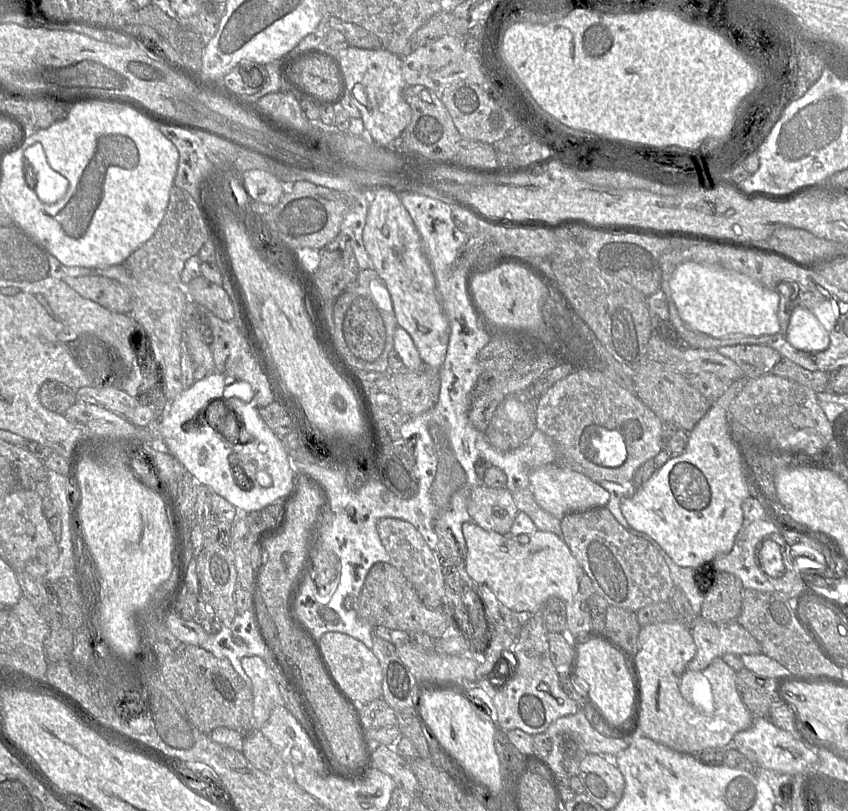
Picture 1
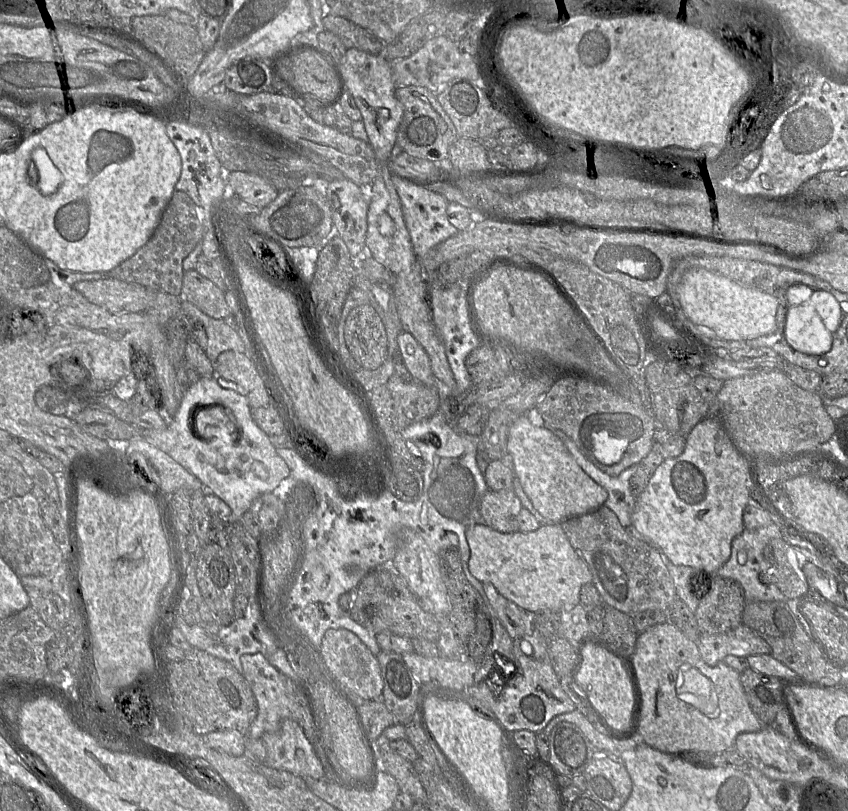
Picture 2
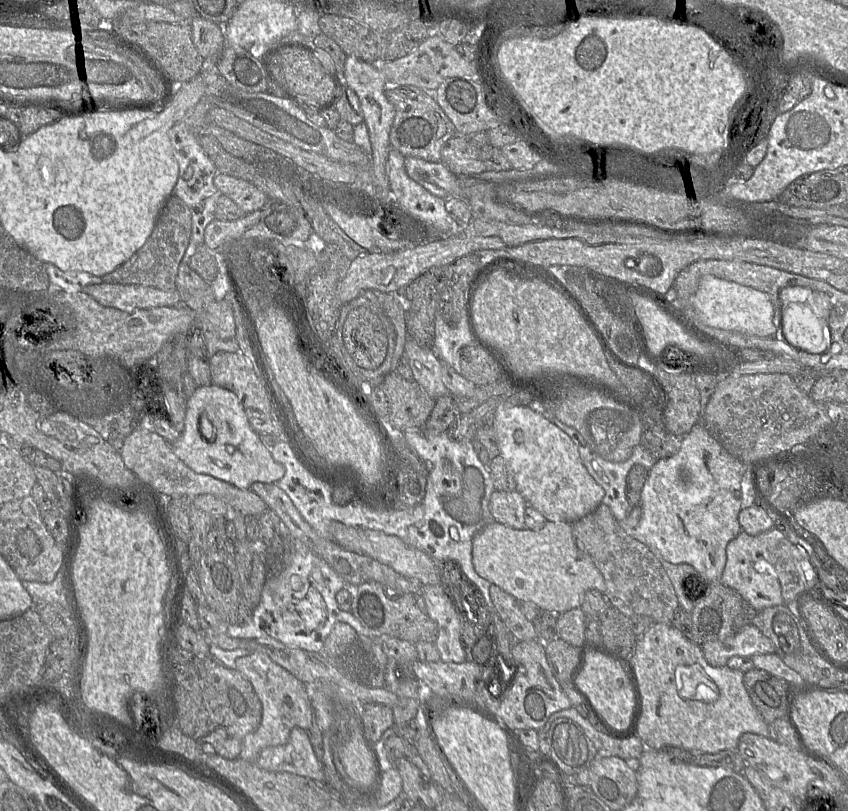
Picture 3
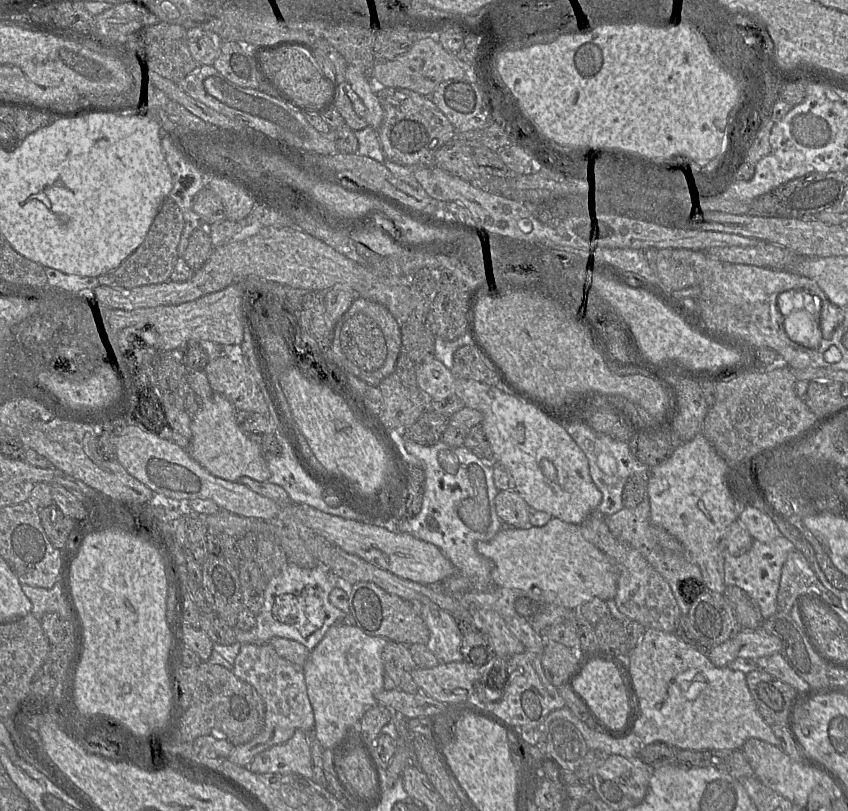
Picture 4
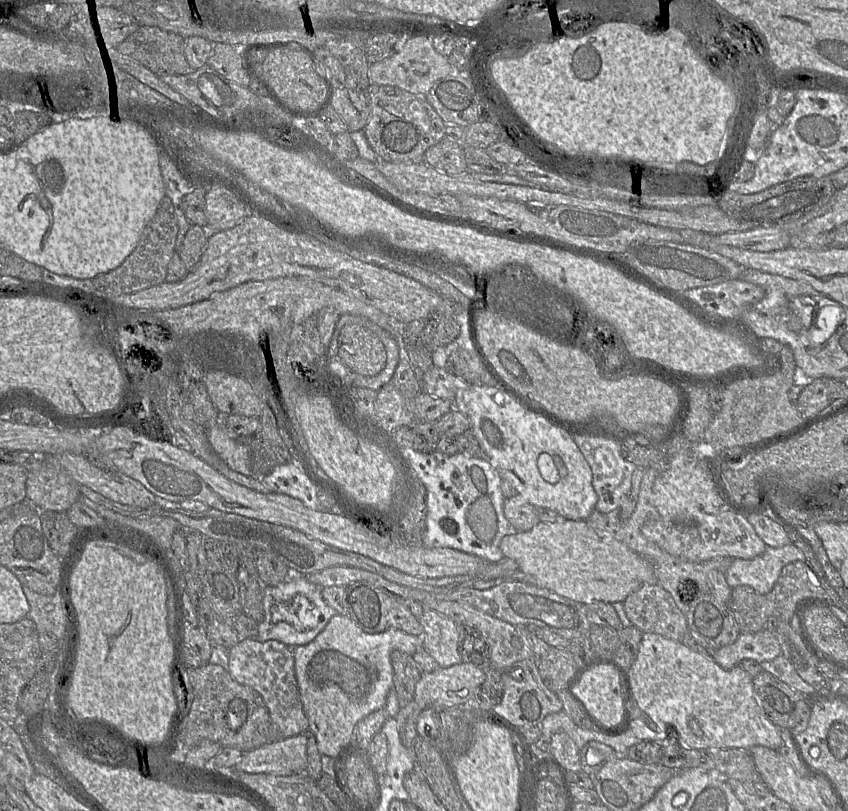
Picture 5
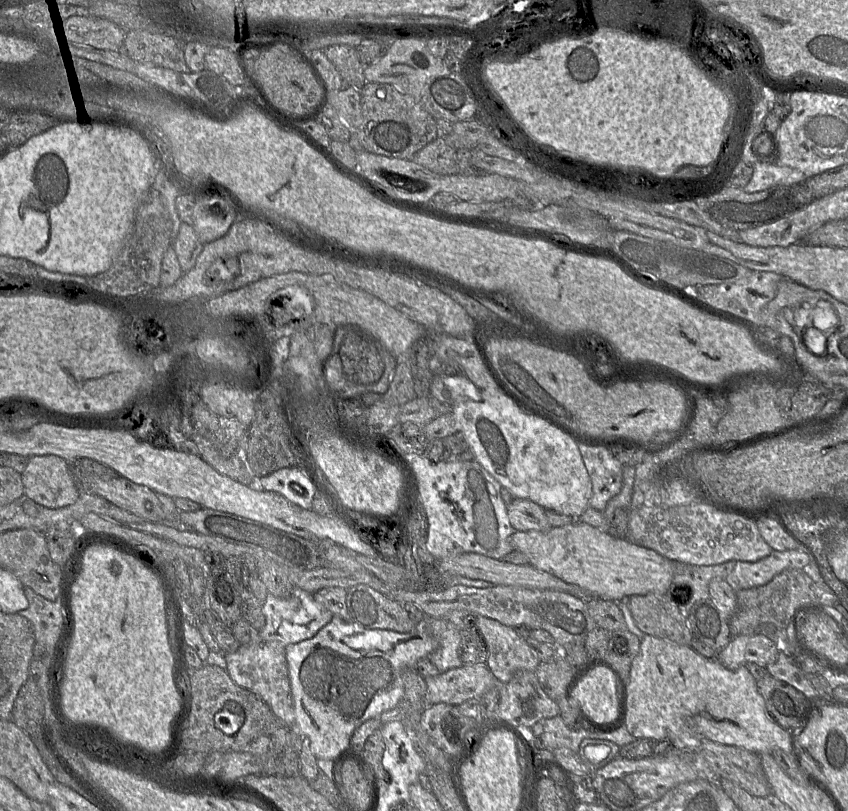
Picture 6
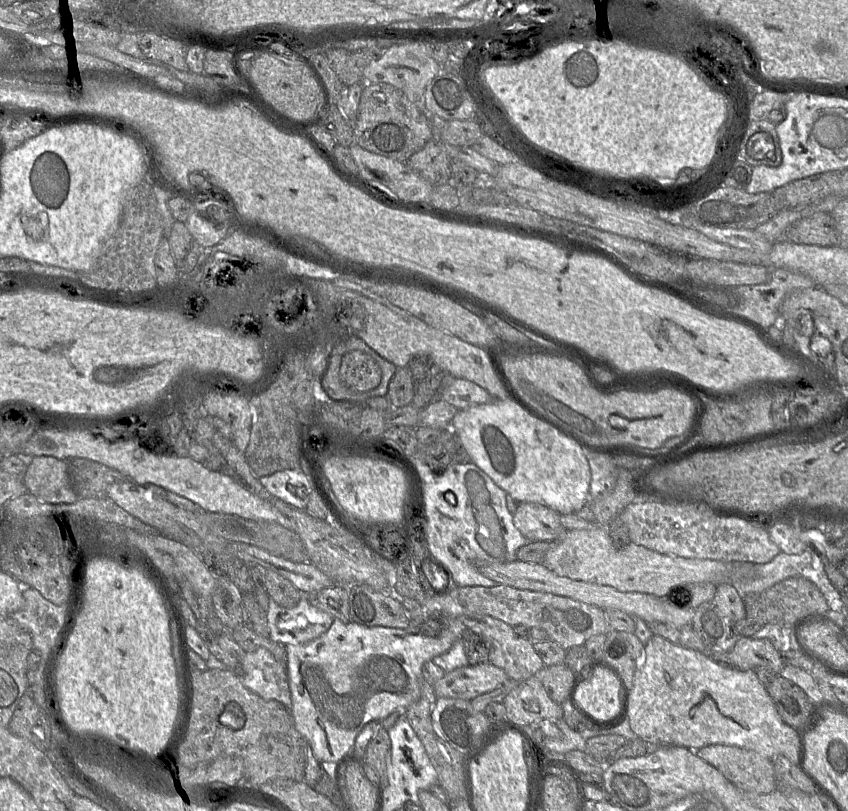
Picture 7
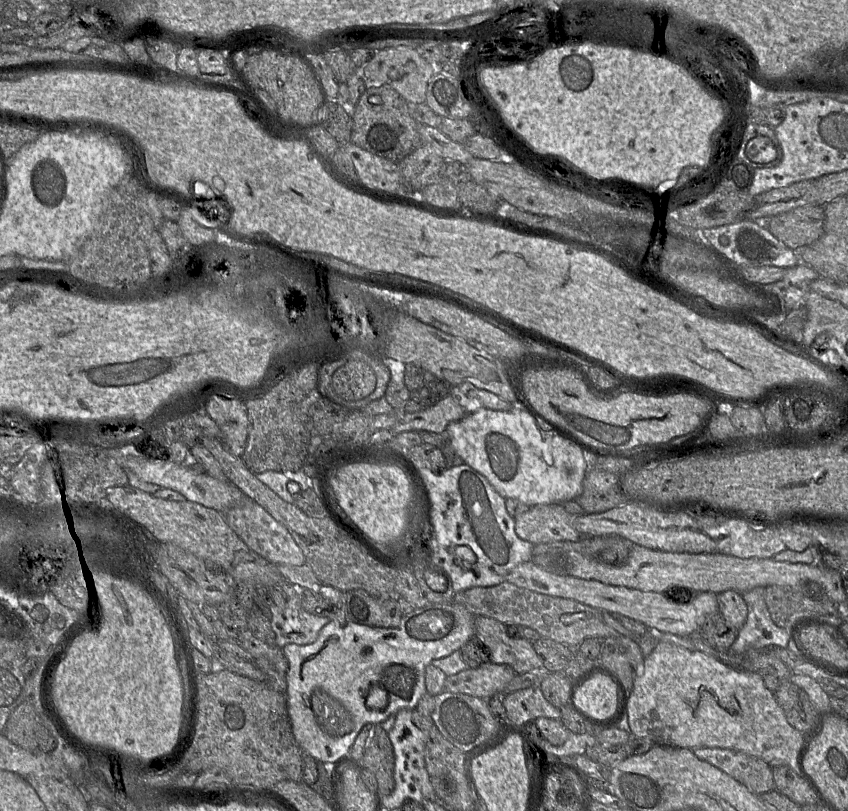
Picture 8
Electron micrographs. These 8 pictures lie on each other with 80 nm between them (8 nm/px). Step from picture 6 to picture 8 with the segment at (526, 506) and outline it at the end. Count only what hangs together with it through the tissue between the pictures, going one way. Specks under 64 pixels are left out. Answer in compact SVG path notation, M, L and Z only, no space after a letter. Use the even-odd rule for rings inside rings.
M541 504L531 507L528 511L515 517L515 531L516 534L523 540L538 545L542 543L554 542L554 541L577 541L581 537L594 537L594 536L582 536L574 527L575 515L567 512L561 504Z

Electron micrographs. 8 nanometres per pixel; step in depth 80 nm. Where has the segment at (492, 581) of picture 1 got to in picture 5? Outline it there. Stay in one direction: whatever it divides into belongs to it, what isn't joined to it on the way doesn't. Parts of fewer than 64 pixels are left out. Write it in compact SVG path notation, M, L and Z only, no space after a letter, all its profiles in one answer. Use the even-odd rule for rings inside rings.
M560 519L553 523L539 522L531 530L517 531L504 536L500 542L500 549L504 557L517 562L519 570L528 582L580 604L598 601L611 604L624 602L631 593L642 586L657 584L653 567L645 558L610 535L597 532L586 520Z

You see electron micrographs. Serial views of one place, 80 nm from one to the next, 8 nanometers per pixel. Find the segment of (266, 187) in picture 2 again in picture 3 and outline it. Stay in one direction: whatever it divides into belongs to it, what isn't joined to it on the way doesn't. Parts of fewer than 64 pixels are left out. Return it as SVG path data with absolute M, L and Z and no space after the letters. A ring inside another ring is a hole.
M217 173L214 185L222 194L232 199L245 214L262 208L268 200L267 195L254 184L232 175Z

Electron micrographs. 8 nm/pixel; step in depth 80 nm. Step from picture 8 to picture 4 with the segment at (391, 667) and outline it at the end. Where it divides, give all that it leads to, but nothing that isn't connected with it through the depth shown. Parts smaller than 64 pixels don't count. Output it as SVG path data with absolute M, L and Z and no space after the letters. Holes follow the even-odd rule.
M335 622L303 666L308 697L314 713L314 731L324 749L332 752L357 729L364 713L376 702L376 695L384 690L384 664L382 651L389 642L385 637L370 636L355 625Z

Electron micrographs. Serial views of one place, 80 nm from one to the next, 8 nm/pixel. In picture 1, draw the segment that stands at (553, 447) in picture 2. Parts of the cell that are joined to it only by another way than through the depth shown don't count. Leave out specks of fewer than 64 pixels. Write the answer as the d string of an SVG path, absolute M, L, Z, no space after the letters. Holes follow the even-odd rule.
M561 463L546 464L531 470L529 482L537 504L557 519L570 513L606 507L610 499L610 493L599 483Z

